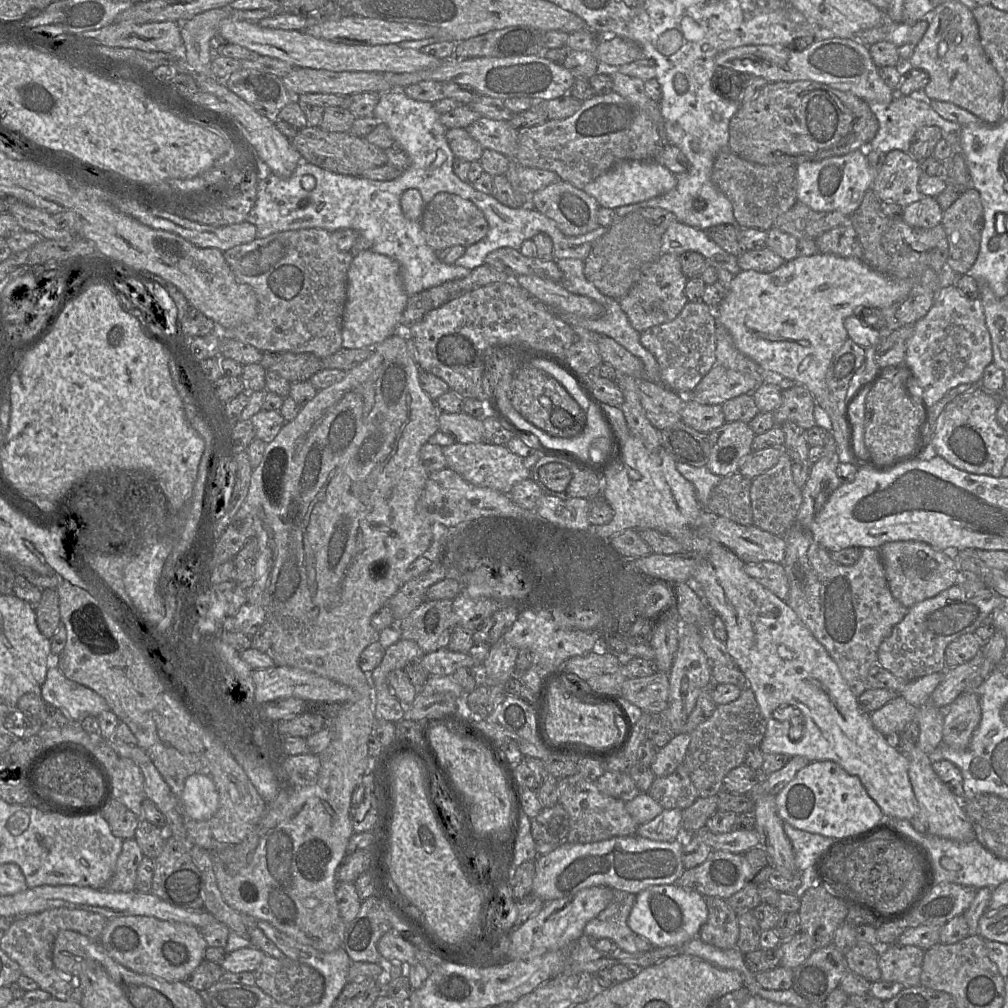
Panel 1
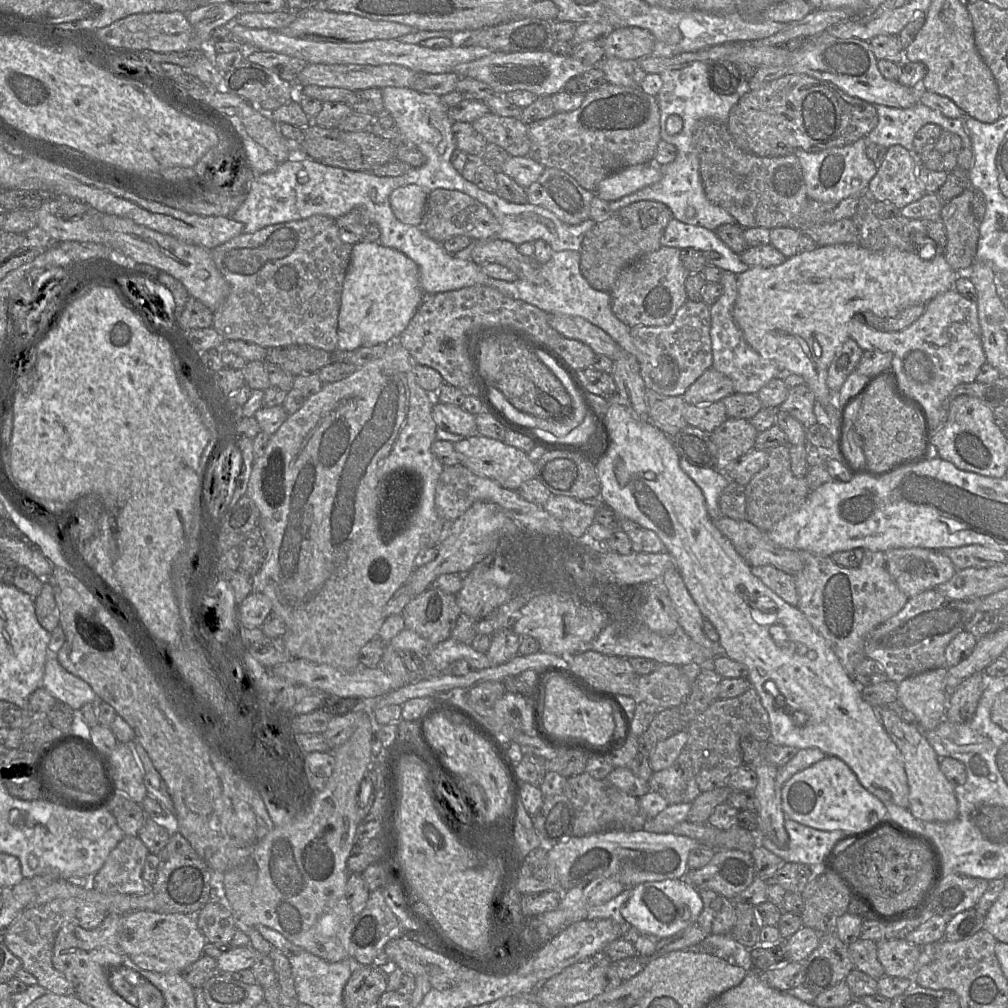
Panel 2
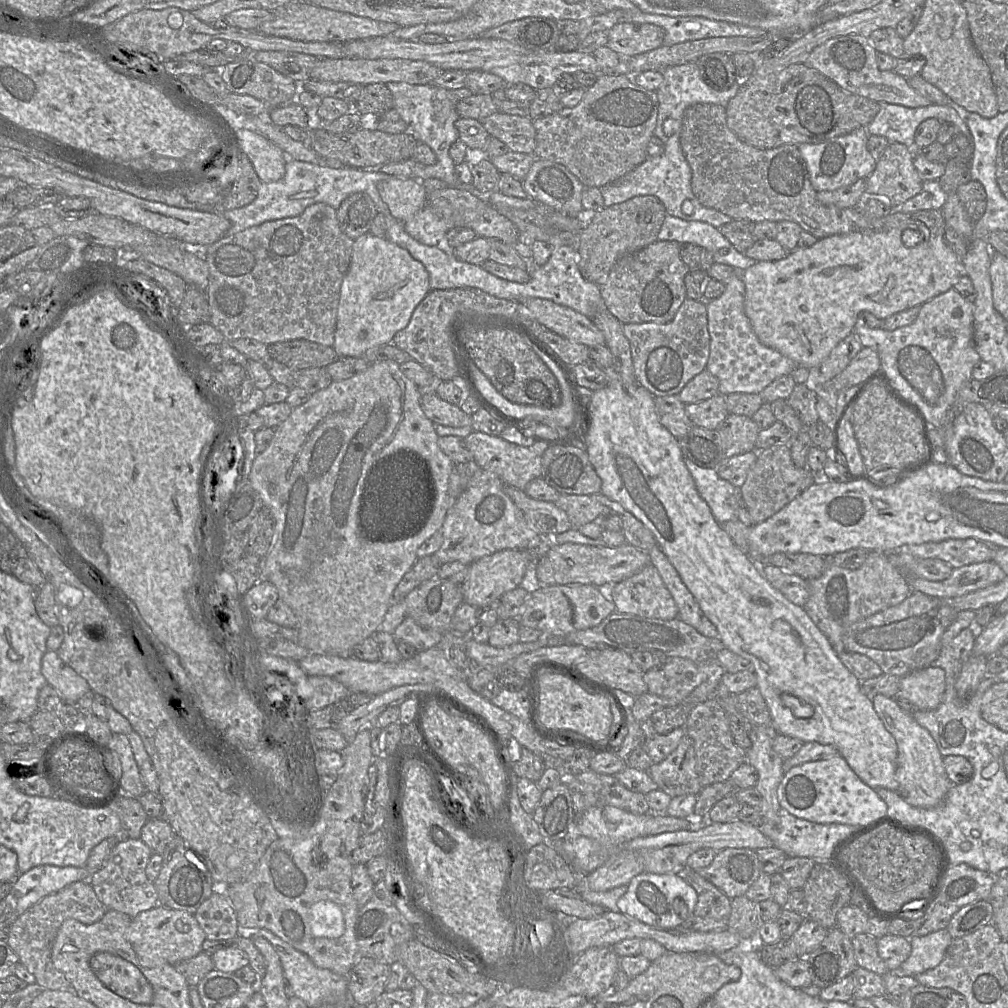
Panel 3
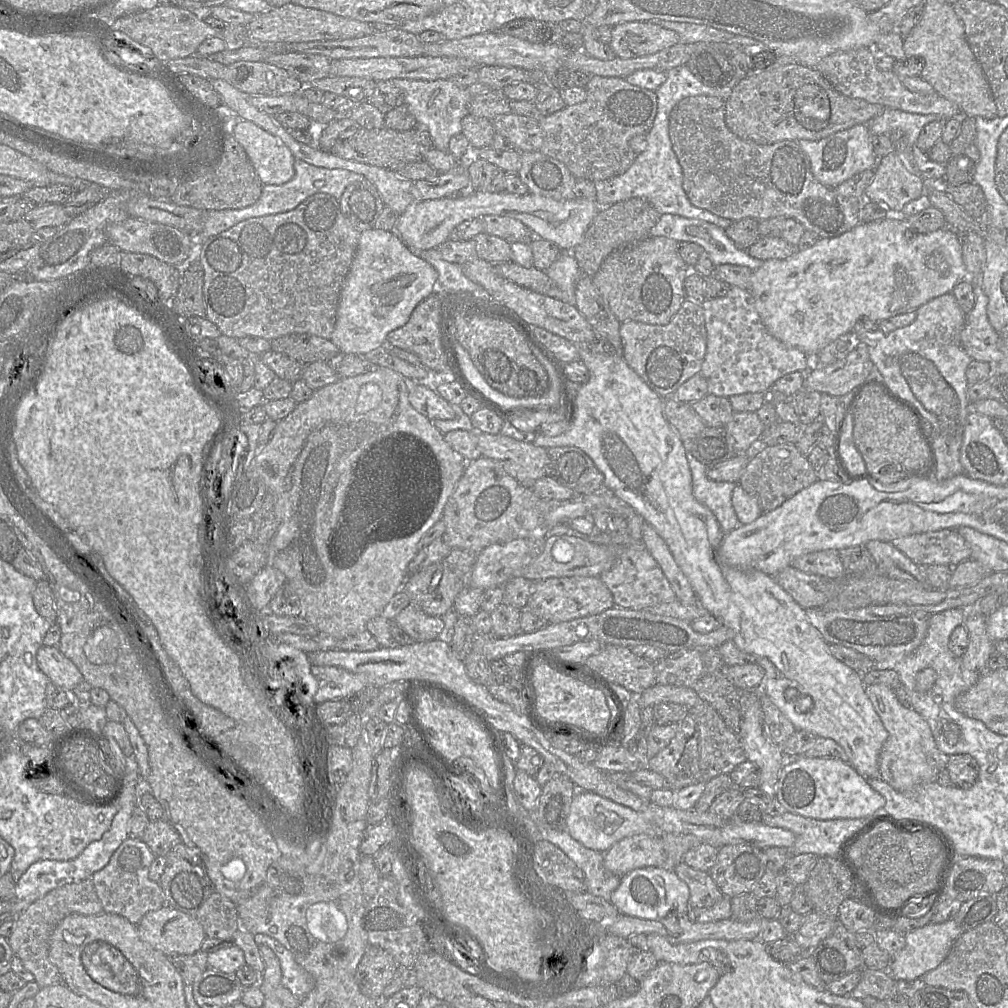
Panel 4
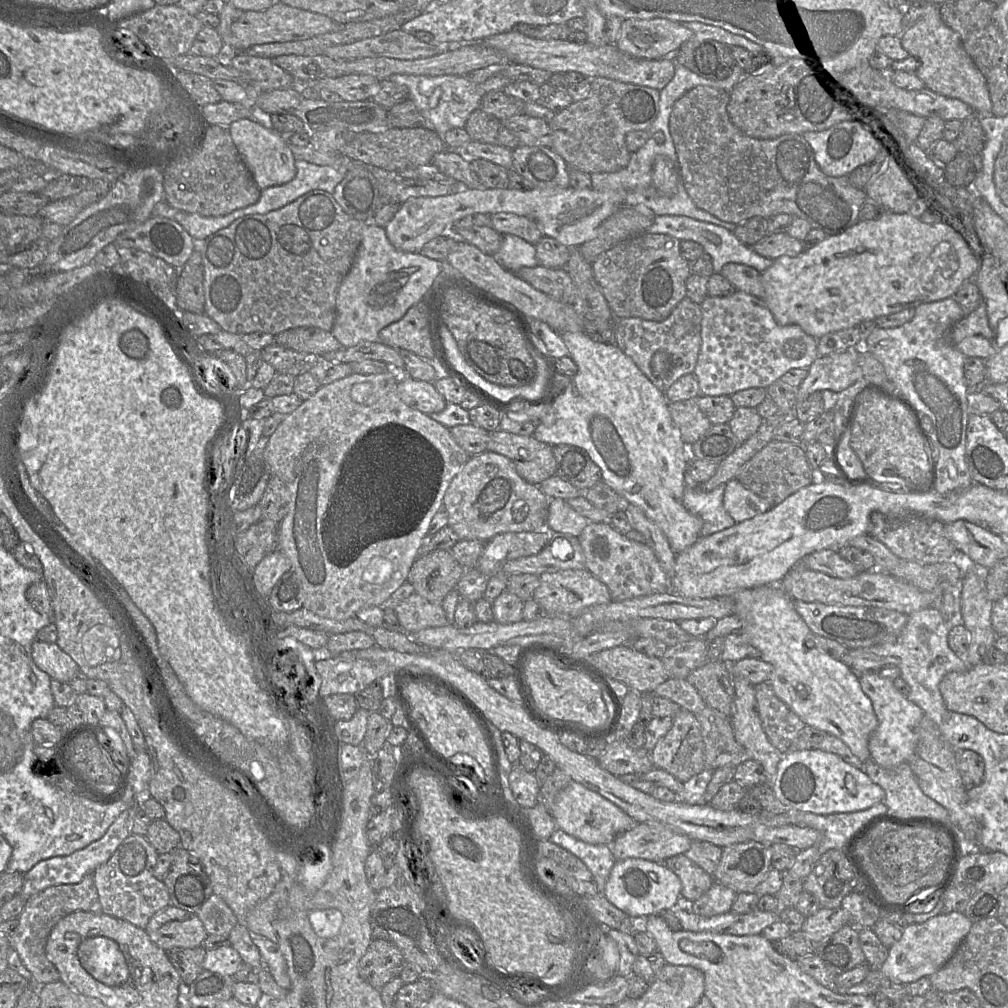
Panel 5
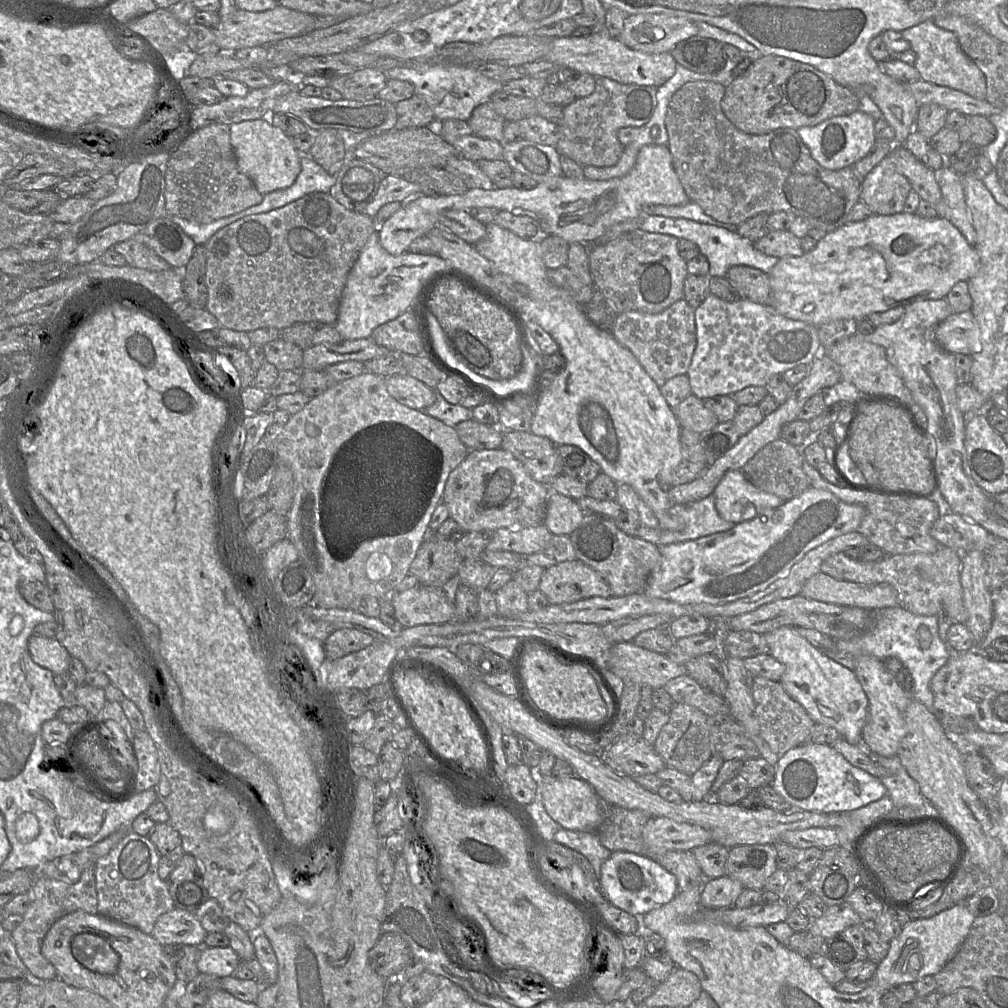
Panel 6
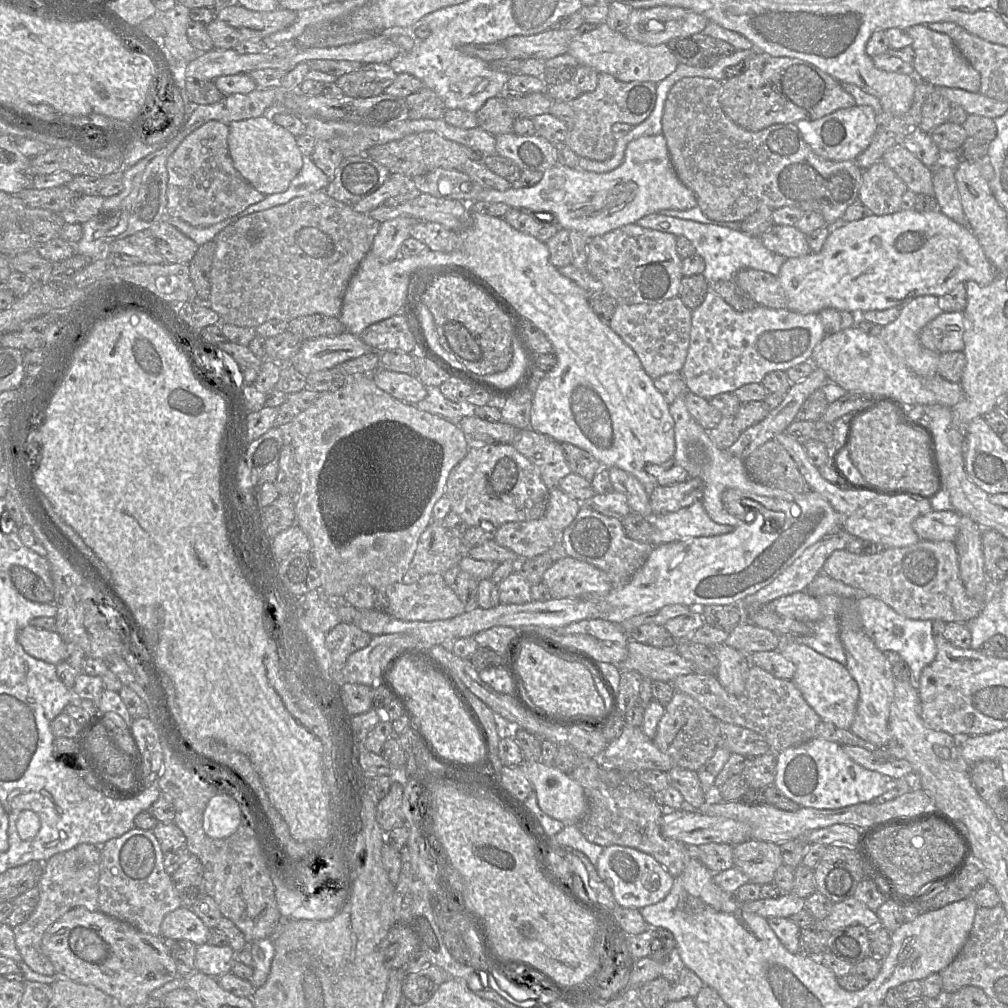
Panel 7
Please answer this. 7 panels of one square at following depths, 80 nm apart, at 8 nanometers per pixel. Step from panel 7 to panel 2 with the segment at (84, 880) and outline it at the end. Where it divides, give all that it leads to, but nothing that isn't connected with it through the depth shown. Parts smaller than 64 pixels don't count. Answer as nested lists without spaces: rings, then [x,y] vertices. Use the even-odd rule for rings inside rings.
[[[74,898],[54,899],[39,906],[25,908],[6,928],[3,943],[20,960],[22,968],[37,979],[38,985],[57,995],[75,995],[73,985],[52,965],[56,935],[64,923],[91,930],[103,921],[106,914],[103,909],[88,902]]]

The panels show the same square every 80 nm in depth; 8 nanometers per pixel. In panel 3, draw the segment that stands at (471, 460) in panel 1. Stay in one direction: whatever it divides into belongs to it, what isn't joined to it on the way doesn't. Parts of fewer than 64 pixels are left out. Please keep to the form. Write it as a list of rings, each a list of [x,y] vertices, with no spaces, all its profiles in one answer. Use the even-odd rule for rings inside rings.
[[[477,431],[465,437],[464,441],[473,455],[476,466],[495,473],[506,486],[524,490],[530,481],[541,477],[541,456],[533,452],[530,447],[508,442],[501,436],[492,436]]]

